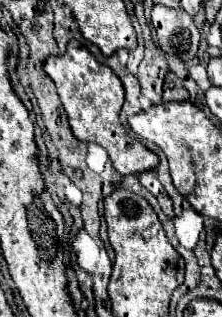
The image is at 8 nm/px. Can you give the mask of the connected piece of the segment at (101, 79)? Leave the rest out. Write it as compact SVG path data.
M77 40L69 42L63 56L51 56L43 62L43 72L55 82L73 136L79 142L95 142L103 146L119 174L141 174L145 170L153 170L159 164L159 156L147 150L139 140L131 138L119 122L119 110L125 100L121 80L109 66L99 64L83 44Z

